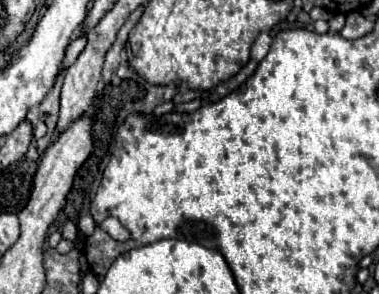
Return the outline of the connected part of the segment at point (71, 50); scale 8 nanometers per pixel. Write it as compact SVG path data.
M77 36L77 38L69 44L69 48L67 48L67 56L65 56L65 60L63 60L63 66L61 66L61 68L71 66L71 64L77 60L77 56L81 54L81 50L85 48L85 44L87 44L87 38L85 38L85 36Z

